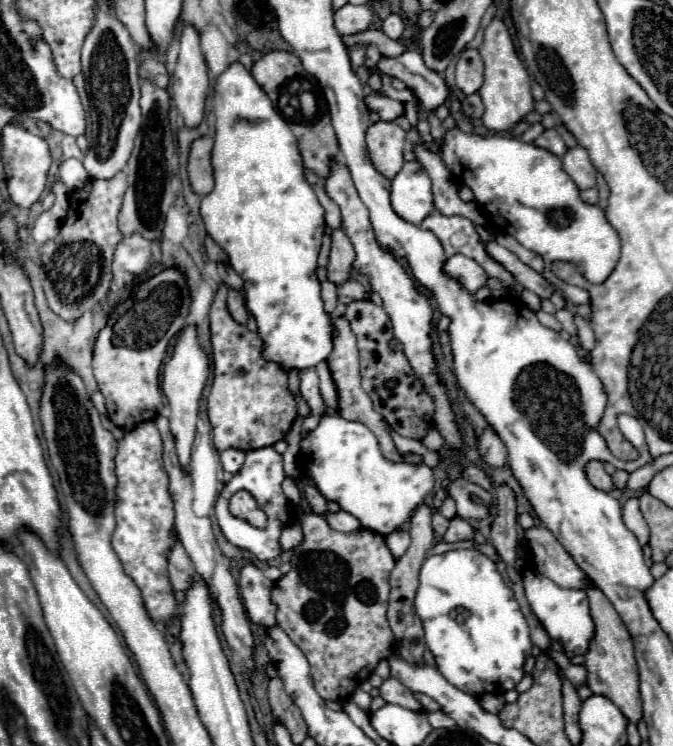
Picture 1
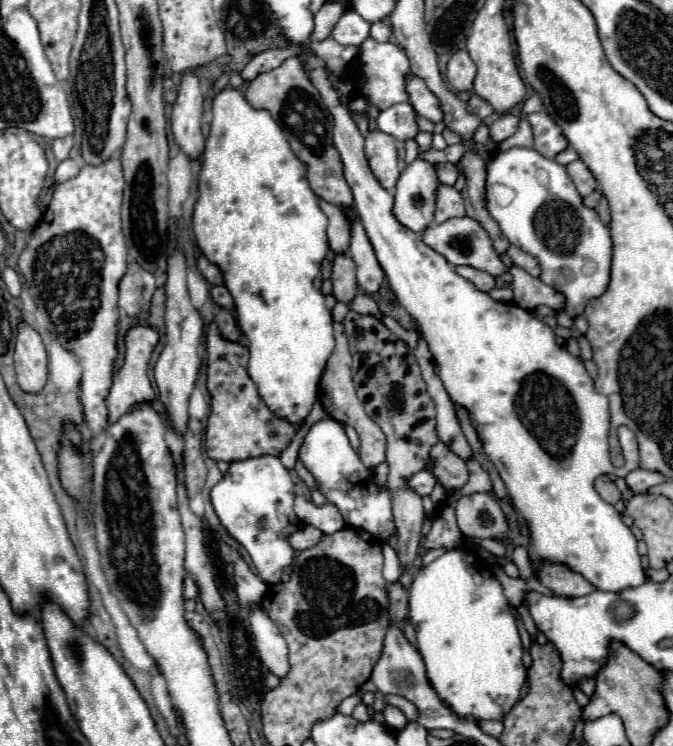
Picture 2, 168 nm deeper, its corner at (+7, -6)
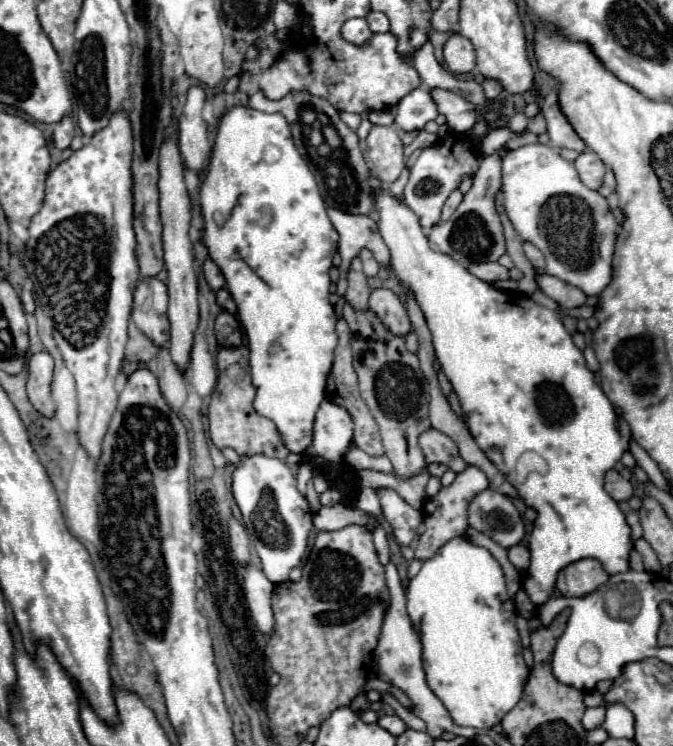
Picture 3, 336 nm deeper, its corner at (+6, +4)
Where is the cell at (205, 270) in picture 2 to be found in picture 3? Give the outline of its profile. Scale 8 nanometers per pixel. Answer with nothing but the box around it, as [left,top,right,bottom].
[204,258,226,290]

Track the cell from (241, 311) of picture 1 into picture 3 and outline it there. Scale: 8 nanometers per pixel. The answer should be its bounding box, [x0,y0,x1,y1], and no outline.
[216,310,242,346]

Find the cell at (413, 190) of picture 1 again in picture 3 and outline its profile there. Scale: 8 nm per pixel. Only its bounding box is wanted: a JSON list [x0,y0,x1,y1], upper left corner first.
[404,136,480,230]

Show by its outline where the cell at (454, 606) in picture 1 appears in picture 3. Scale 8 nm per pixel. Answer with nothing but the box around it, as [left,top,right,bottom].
[408,538,528,728]

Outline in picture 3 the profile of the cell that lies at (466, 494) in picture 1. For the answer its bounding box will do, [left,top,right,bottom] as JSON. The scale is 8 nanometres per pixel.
[468,488,524,548]

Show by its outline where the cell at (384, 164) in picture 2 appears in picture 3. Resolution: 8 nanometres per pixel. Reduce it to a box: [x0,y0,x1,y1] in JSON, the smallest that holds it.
[366,126,404,184]

